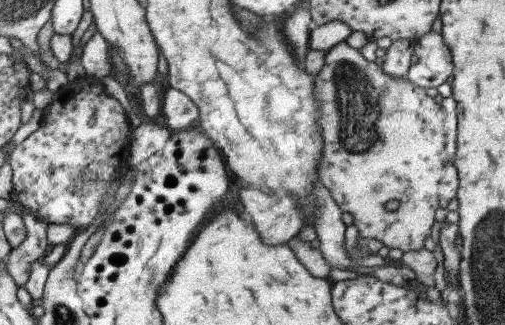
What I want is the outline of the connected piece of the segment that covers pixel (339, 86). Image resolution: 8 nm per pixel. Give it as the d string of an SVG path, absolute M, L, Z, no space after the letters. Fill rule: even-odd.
M346 42L338 43L337 46L333 46L326 51L324 66L314 77L314 92L320 107L320 114L316 123L318 123L320 136L323 140L322 154L316 167L318 179L329 189L342 213L351 213L353 215L353 225L358 229L360 235L368 240L379 239L387 250L390 248L397 248L403 251L423 249L425 239L429 237L431 227L433 227L433 223L436 221L435 211L439 209L440 193L437 193L437 191L440 191L439 181L441 181L441 175L445 173L445 159L448 157L448 155L445 155L446 129L444 128L444 119L446 113L441 108L440 99L427 95L425 91L426 88L415 85L406 76L397 78L387 75L383 70L379 69L375 62L366 60L360 50L353 49ZM391 199L397 199L400 203L399 207L394 211L388 211L385 208L385 203L391 201Z

